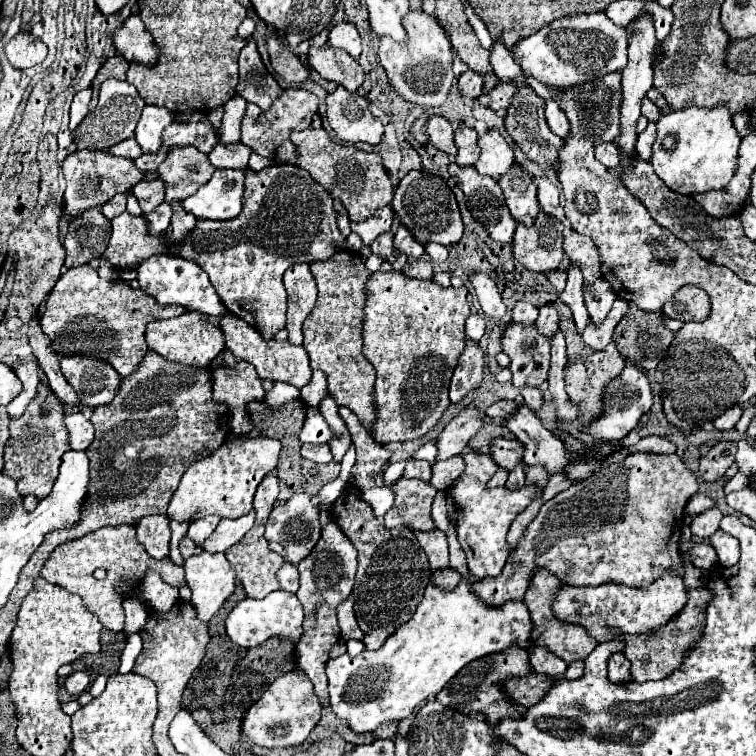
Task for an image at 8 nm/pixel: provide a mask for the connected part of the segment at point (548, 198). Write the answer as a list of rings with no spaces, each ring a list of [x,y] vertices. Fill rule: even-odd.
[[[546,177],[538,179],[538,201],[544,213],[556,213],[560,207],[560,191],[556,185],[552,185]]]

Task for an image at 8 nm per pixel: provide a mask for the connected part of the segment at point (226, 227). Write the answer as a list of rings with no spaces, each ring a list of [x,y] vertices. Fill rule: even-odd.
[[[270,165],[258,173],[246,169],[242,213],[228,221],[198,221],[196,229],[180,245],[180,257],[198,263],[210,277],[218,297],[230,309],[232,315],[244,319],[256,327],[264,339],[270,339],[286,325],[286,291],[282,285],[284,271],[294,263],[312,263],[332,257],[346,247],[346,239],[336,227],[334,199],[322,185],[318,185],[310,173],[298,165]]]

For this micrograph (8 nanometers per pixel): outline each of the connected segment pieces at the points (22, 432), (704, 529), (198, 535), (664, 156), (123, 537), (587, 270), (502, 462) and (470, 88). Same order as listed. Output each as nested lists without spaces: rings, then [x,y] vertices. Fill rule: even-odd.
[[[40,383],[38,395],[32,401],[32,405],[26,409],[26,413],[18,421],[10,423],[10,439],[8,439],[6,451],[4,451],[4,473],[18,483],[18,493],[22,497],[36,495],[38,499],[44,499],[50,493],[50,489],[58,477],[60,457],[64,451],[70,449],[68,431],[62,423],[62,417],[64,417],[64,411],[58,407],[56,397],[48,389],[48,385]],[[42,403],[50,405],[48,417],[40,417],[40,413],[38,413]]]
[[[712,507],[700,515],[696,515],[690,523],[690,531],[694,537],[698,539],[708,539],[712,533],[718,531],[718,525],[720,525],[720,519],[722,519],[722,511]]]
[[[208,515],[208,517],[202,517],[198,521],[192,521],[190,523],[190,529],[188,529],[188,537],[196,543],[196,545],[202,545],[210,533],[216,529],[220,517],[218,515]]]
[[[688,107],[682,111],[662,113],[658,119],[658,135],[652,147],[652,167],[656,175],[676,193],[696,195],[706,191],[722,191],[734,169],[738,167],[740,135],[732,125],[726,107],[698,109]]]
[[[116,525],[116,527],[102,527],[102,529],[98,529],[98,531],[92,531],[92,533],[84,535],[84,537],[80,537],[80,539],[74,539],[74,541],[68,541],[68,543],[62,543],[62,545],[58,545],[58,547],[52,551],[52,555],[48,557],[48,561],[44,563],[44,567],[42,567],[42,573],[40,573],[40,575],[42,575],[46,581],[50,581],[50,583],[56,583],[56,585],[64,587],[66,591],[70,591],[70,593],[74,593],[74,595],[80,595],[80,597],[82,597],[82,601],[86,603],[86,607],[88,607],[88,609],[90,609],[90,611],[92,611],[92,613],[94,613],[94,615],[96,615],[96,617],[102,621],[102,625],[104,625],[106,629],[110,629],[110,631],[122,631],[122,629],[124,629],[124,609],[122,609],[122,601],[124,601],[124,599],[126,599],[126,597],[128,597],[128,595],[130,595],[130,593],[132,593],[132,591],[138,587],[138,583],[142,581],[142,577],[146,577],[146,573],[148,573],[148,571],[154,571],[154,573],[158,573],[158,575],[160,575],[160,577],[162,577],[162,579],[168,583],[168,585],[172,585],[172,587],[182,587],[182,585],[186,585],[186,577],[184,577],[184,567],[182,567],[182,565],[176,565],[176,563],[174,563],[170,557],[166,557],[166,559],[162,559],[162,561],[156,561],[154,557],[150,557],[150,555],[146,553],[146,549],[142,547],[142,543],[136,539],[136,533],[134,533],[134,527],[132,527],[132,525]],[[98,567],[104,567],[104,569],[108,571],[108,575],[106,575],[106,579],[104,579],[104,581],[98,581],[98,579],[94,579],[94,575],[92,575],[92,573],[94,573]],[[122,581],[128,581],[128,583],[130,583],[130,593],[118,593],[118,591],[116,591],[118,583],[122,583]]]
[[[572,233],[570,237],[564,239],[564,253],[568,255],[570,261],[582,265],[582,275],[586,285],[592,285],[596,279],[602,277],[600,253],[598,247],[590,241],[590,237]]]
[[[494,439],[490,455],[502,469],[512,471],[518,463],[524,463],[522,461],[524,451],[526,449],[522,449],[522,443],[518,439]]]
[[[474,71],[462,73],[462,75],[458,77],[458,81],[456,81],[456,87],[458,87],[460,95],[470,97],[470,99],[478,99],[478,97],[480,97],[482,85],[484,85],[482,75],[478,75],[478,73],[474,73]]]

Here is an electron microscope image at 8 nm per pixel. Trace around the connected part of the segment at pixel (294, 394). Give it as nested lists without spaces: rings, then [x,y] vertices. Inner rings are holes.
[[[274,383],[274,389],[266,391],[266,403],[272,407],[278,407],[290,399],[298,399],[300,397],[300,389],[294,385],[286,385],[286,383]]]

